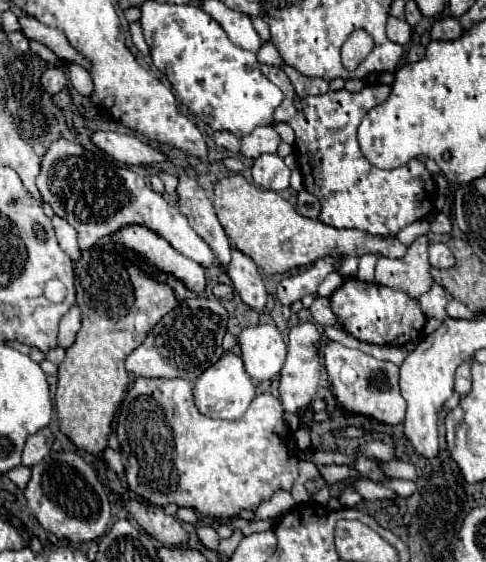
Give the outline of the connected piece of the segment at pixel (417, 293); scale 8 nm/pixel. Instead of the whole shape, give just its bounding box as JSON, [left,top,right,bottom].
[376,236,434,298]

